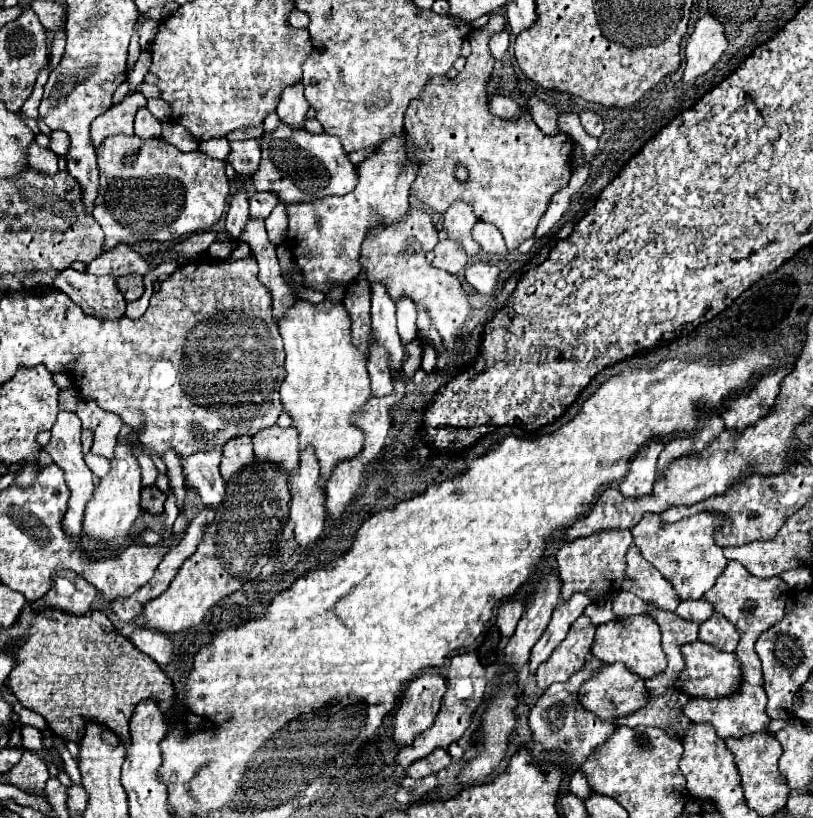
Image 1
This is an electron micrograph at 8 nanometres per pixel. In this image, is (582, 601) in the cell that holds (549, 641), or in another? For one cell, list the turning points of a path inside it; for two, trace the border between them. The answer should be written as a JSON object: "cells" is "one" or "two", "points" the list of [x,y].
{"cells":"one","points":[[567,618]]}

